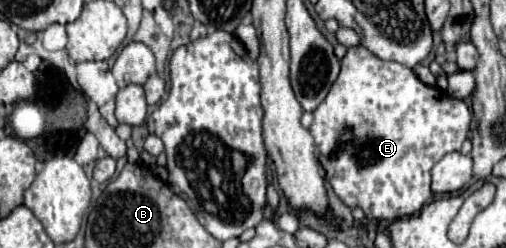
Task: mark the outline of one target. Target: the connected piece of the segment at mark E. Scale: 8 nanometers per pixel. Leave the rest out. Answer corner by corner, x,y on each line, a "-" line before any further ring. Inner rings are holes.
362,45
350,47
342,59
342,69
326,99
314,111
310,133
314,137
314,153
322,163
336,195
350,207
362,207
364,215
374,221
394,221
410,217
422,209
432,197
430,169
440,157
460,151
470,131
472,113
460,99
452,99
436,87
424,85
412,69
382,61

